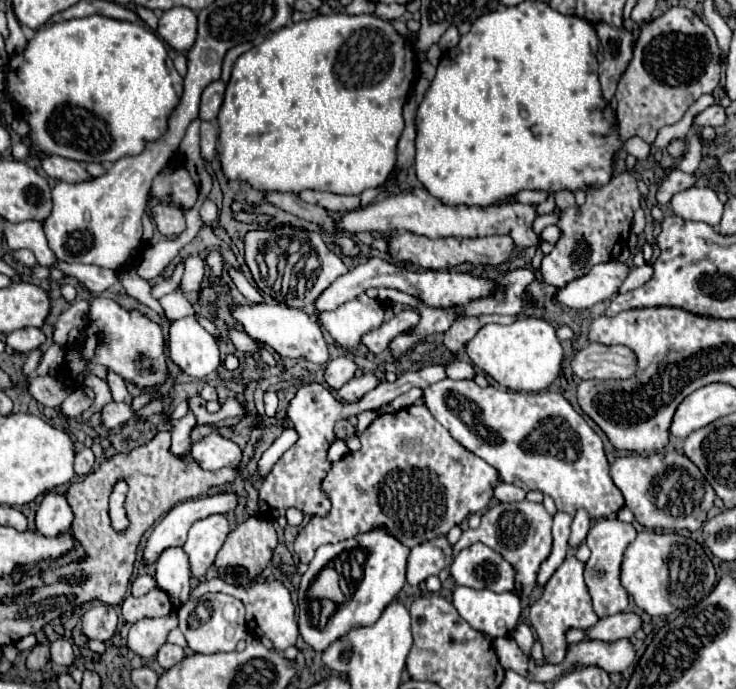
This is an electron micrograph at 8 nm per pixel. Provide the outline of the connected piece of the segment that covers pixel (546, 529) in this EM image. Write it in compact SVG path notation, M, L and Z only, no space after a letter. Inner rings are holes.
M519 501L517 503L499 503L491 507L483 517L481 524L476 529L463 531L459 541L453 546L453 554L457 555L465 547L482 541L501 553L505 561L509 561L517 573L515 577L515 591L521 597L531 595L535 587L535 577L541 567L541 563L549 557L551 553L551 515L545 511L541 503L531 503L531 501ZM517 511L519 511L519 525L517 525Z

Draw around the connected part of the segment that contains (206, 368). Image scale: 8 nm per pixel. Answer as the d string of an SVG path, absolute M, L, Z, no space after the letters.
M185 317L171 323L169 353L183 373L195 379L211 375L221 363L217 341L195 321L195 317Z

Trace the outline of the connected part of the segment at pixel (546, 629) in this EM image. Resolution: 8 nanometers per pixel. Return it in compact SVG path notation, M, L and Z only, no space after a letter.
M567 555L563 565L547 581L541 599L535 601L535 605L531 605L531 613L529 613L531 627L537 631L541 643L543 643L545 659L551 663L563 661L565 647L567 647L565 633L569 629L589 629L591 625L595 625L595 621L599 621L599 617L593 613L591 597L587 593L585 581L583 581L583 567L585 565L581 561L577 561L575 555Z

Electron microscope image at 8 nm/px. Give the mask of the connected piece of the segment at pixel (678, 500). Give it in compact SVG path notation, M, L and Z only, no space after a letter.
M679 449L659 451L647 457L631 455L617 457L611 463L611 479L623 493L625 507L633 511L635 519L645 529L661 531L697 531L707 519L707 511L713 507L715 491L697 465L683 455Z

